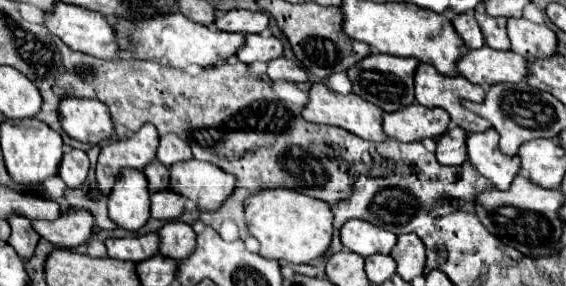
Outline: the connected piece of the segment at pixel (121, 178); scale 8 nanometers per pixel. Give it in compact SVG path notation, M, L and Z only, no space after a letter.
M123 168L109 194L109 218L125 230L137 232L149 220L149 188L141 170Z

